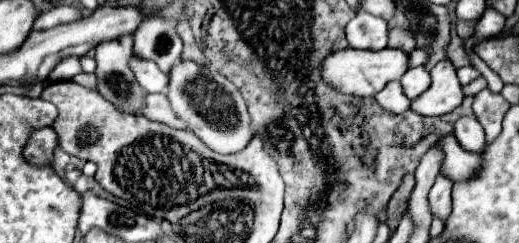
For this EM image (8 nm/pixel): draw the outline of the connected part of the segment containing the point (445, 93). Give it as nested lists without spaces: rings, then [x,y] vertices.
[[[449,58],[435,64],[431,70],[429,92],[423,92],[417,100],[411,102],[411,110],[421,116],[443,116],[455,110],[461,100],[461,84],[457,78],[457,68]]]

